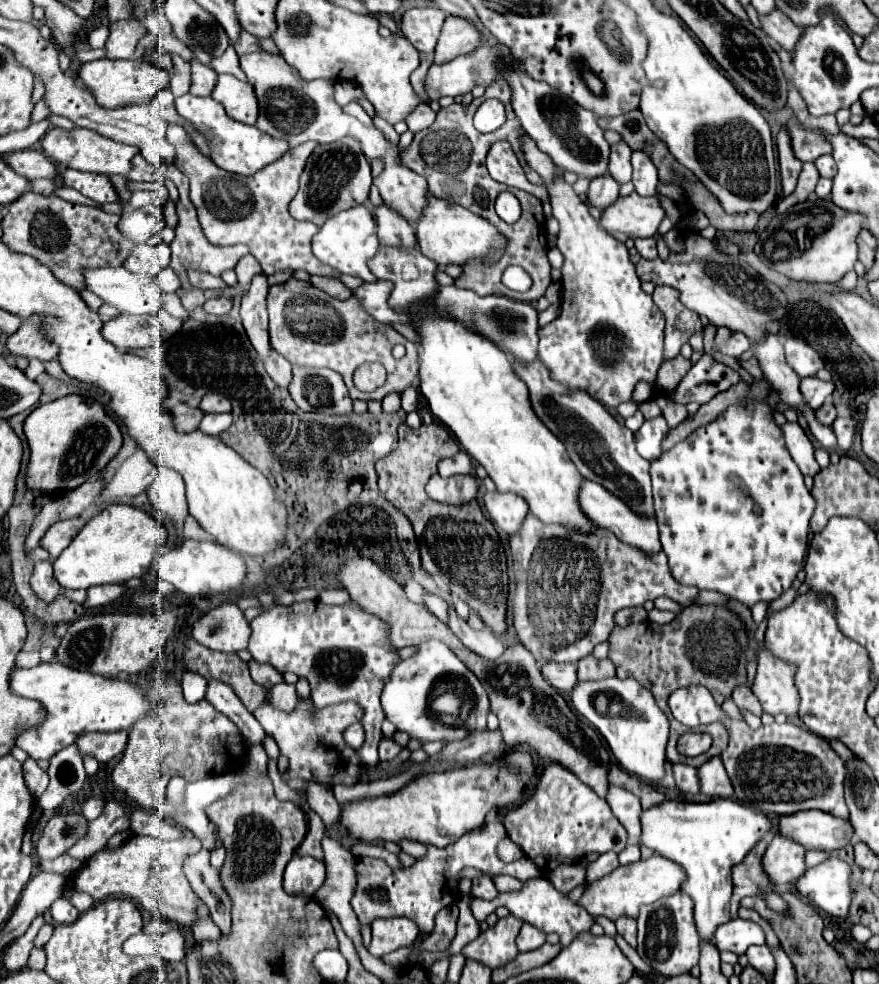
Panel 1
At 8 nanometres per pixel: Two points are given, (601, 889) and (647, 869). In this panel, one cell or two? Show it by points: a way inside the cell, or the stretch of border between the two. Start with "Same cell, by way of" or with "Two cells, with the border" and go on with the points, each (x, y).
Same cell, by way of (624, 880)

